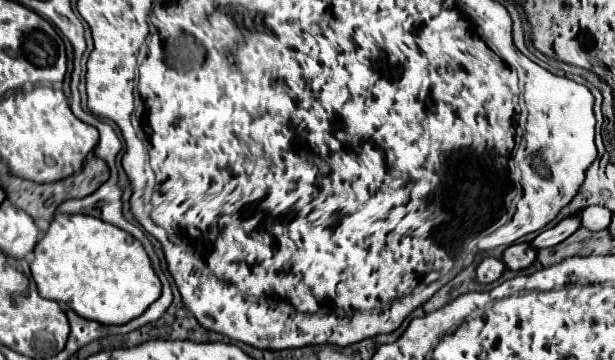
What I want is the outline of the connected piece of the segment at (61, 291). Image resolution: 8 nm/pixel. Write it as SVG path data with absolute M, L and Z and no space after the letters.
M56 214L50 228L34 248L30 270L42 296L56 302L66 302L78 316L102 324L126 324L142 316L146 308L160 296L160 280L154 274L150 258L144 252L142 244L128 232L92 216Z

